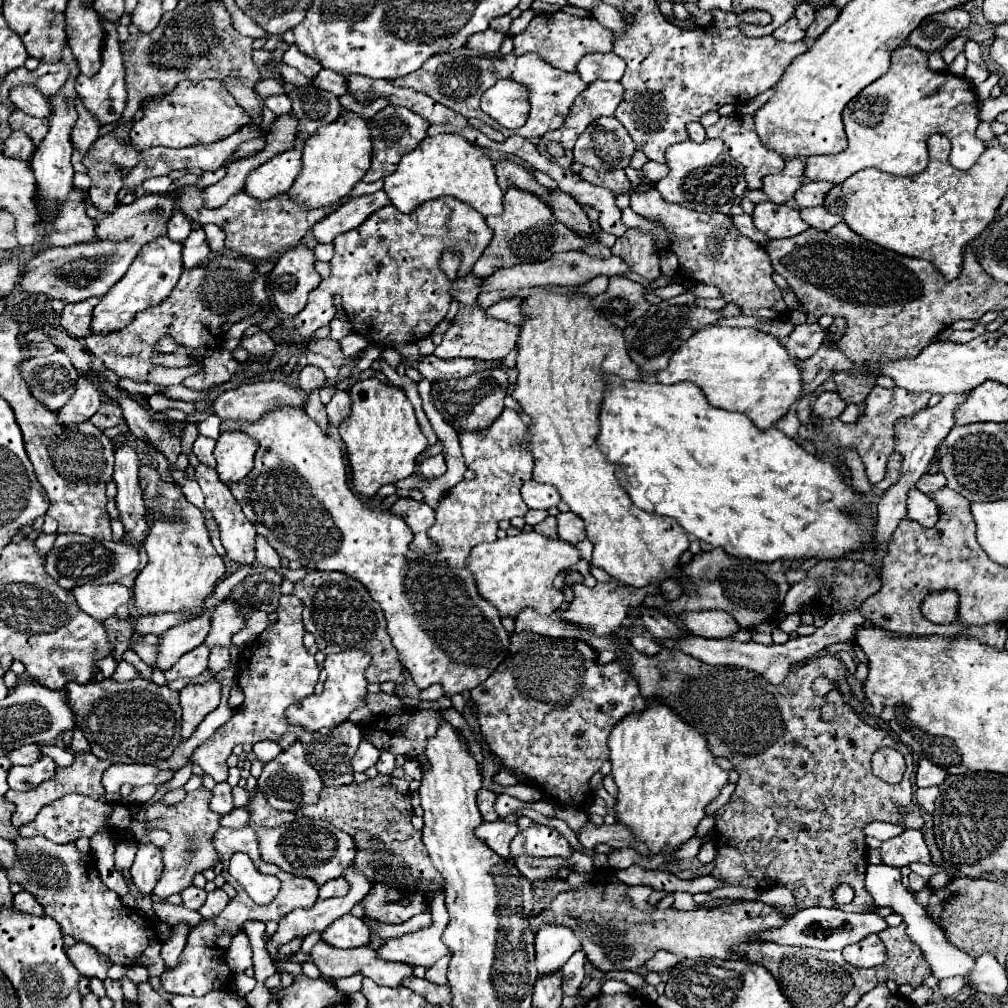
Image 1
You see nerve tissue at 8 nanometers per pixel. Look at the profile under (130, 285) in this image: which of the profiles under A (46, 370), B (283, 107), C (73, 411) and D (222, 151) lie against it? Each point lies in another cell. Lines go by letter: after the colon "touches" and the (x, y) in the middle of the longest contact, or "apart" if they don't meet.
A: apart
B: apart
C: apart
D: apart

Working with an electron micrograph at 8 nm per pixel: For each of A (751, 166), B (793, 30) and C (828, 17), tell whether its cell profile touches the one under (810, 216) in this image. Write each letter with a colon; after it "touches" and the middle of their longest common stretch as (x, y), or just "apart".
A: apart
B: apart
C: apart

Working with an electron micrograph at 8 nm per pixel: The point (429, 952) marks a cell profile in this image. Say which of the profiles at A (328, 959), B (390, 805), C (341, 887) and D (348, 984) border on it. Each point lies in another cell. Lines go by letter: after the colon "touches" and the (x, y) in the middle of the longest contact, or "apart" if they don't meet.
A: touches (392, 960)
B: touches (435, 891)
C: apart
D: apart

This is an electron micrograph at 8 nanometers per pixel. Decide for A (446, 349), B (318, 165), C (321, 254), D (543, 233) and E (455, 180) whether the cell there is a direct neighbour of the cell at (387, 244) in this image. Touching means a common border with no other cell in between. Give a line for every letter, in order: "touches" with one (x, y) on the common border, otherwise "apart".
A: touches (449, 290)
B: apart
C: touches (333, 252)
D: touches (487, 245)
E: touches (408, 212)

